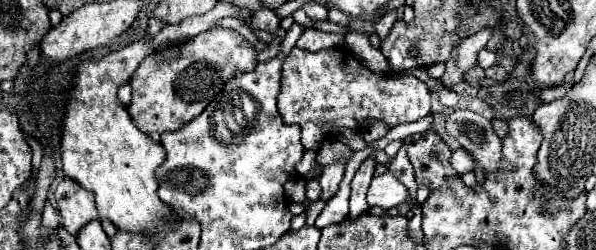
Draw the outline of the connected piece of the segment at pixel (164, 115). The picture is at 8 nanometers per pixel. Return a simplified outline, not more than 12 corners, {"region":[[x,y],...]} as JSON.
{"region":[[212,28],[146,56],[128,112],[144,134],[180,130],[236,70],[238,32]]}

